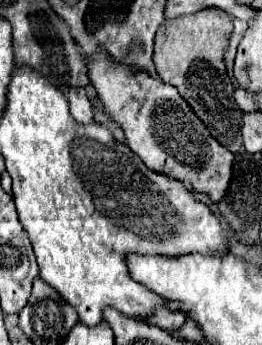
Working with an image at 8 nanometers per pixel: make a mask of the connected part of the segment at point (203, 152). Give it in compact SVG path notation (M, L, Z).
M98 48L88 62L90 82L104 104L104 112L124 130L126 144L136 152L142 162L156 172L186 182L196 192L208 194L218 202L232 178L232 152L220 146L194 114L188 102L170 84L150 74L132 74L126 66L112 62L108 52Z

